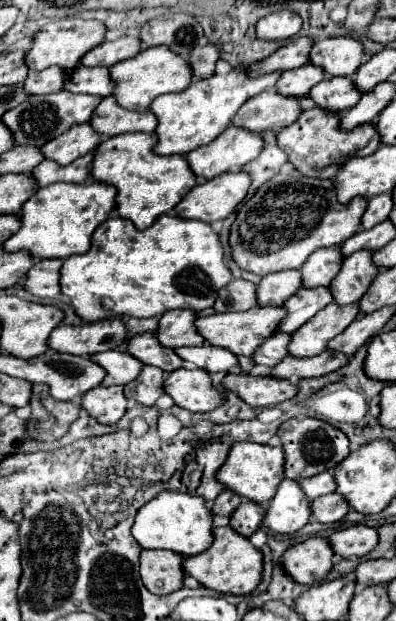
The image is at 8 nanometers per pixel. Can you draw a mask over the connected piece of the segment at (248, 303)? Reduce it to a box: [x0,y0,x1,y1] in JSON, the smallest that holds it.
[213,278,257,312]

